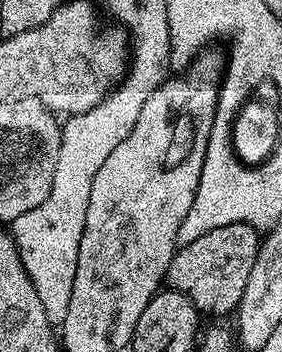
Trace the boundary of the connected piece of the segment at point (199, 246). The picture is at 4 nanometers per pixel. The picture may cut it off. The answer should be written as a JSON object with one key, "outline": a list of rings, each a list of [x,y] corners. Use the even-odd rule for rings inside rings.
{"outline":[[[246,222],[224,224],[224,228],[212,228],[204,236],[196,236],[192,244],[179,246],[168,264],[165,285],[178,290],[192,300],[194,309],[206,314],[230,314],[237,311],[240,296],[248,284],[252,266],[256,264],[260,231]]]}

